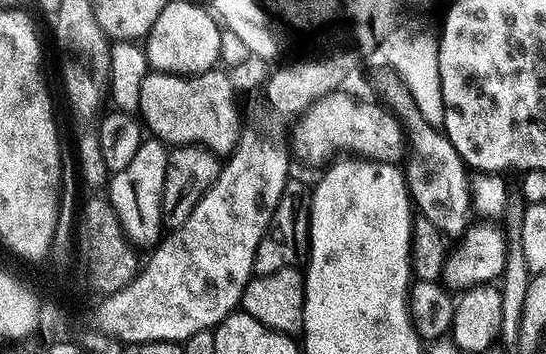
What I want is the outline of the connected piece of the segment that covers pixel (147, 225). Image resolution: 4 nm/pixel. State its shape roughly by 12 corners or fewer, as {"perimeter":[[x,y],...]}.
{"perimeter":[[148,137],[110,175],[109,201],[138,247],[160,241],[168,147]]}

